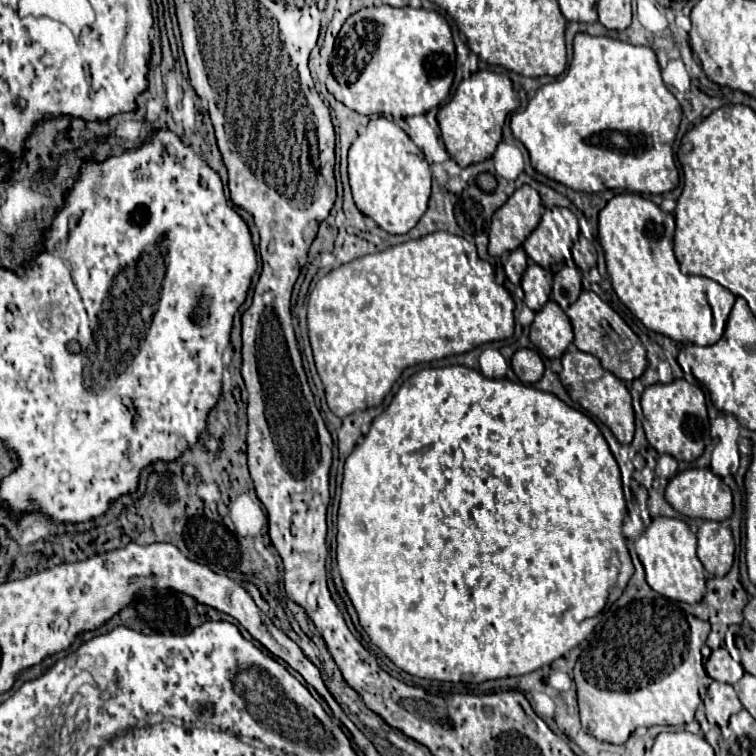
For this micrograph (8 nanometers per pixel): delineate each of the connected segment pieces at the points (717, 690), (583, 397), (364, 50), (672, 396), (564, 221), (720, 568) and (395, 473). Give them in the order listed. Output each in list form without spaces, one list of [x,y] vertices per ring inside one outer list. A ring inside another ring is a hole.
[[[718,681],[710,684],[708,698],[703,702],[709,724],[719,728],[727,726],[730,716],[743,709],[733,686]]]
[[[578,348],[566,350],[562,356],[562,372],[558,374],[562,386],[566,388],[568,396],[578,402],[588,414],[598,418],[606,424],[620,444],[630,444],[634,437],[634,410],[630,392],[626,390],[624,382],[616,378],[612,372],[604,370],[600,360],[588,352],[580,352]]]
[[[372,6],[372,8],[362,8],[358,10],[356,14],[352,14],[344,24],[342,24],[342,30],[336,38],[336,44],[334,44],[334,54],[330,58],[330,72],[334,74],[334,78],[328,78],[326,86],[328,90],[332,92],[332,96],[336,100],[340,100],[342,104],[346,104],[348,108],[356,110],[358,114],[366,114],[366,116],[372,116],[372,114],[380,114],[380,116],[386,116],[386,118],[408,118],[408,116],[416,116],[416,114],[426,114],[430,108],[436,108],[440,106],[448,94],[450,94],[450,86],[452,86],[452,80],[454,80],[454,66],[456,66],[456,52],[454,52],[454,42],[452,42],[452,32],[450,32],[450,26],[446,22],[446,18],[436,12],[436,10],[424,10],[424,8],[392,8],[392,6]]]
[[[684,378],[670,384],[652,384],[642,392],[644,432],[650,446],[658,454],[670,454],[676,460],[692,462],[704,452],[708,436],[708,412],[706,396],[698,384],[688,384]]]
[[[558,206],[546,208],[538,228],[526,238],[524,250],[536,264],[540,264],[542,268],[550,268],[550,264],[572,259],[571,248],[578,240],[579,234],[578,218],[568,208]]]
[[[702,522],[698,528],[698,558],[714,576],[724,576],[730,570],[734,562],[734,540],[724,522]]]
[[[460,364],[418,370],[400,386],[388,408],[370,424],[362,444],[346,458],[341,491],[336,548],[340,578],[358,612],[364,632],[400,670],[410,676],[480,684],[496,678],[522,676],[548,666],[592,635],[600,621],[596,614],[606,606],[610,590],[614,586],[626,586],[634,574],[626,538],[622,534],[626,502],[620,468],[600,428],[586,414],[566,406],[550,392],[516,384],[508,378],[490,380],[478,370]]]

